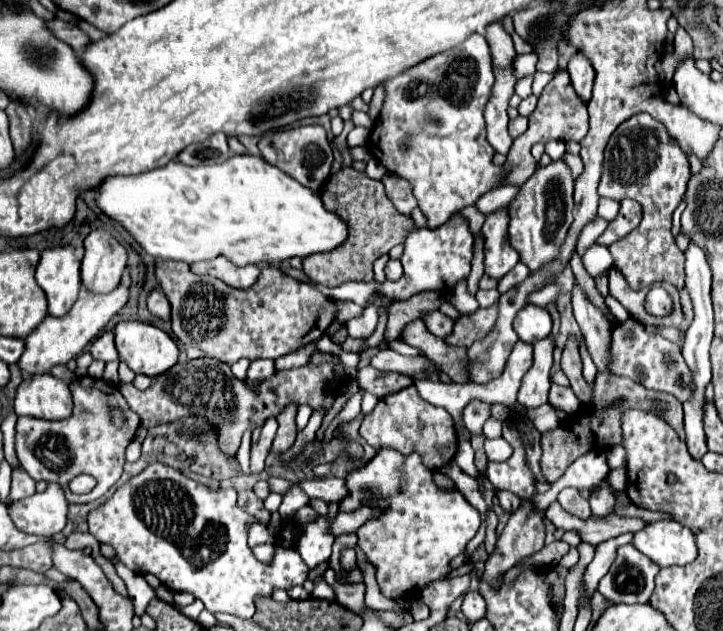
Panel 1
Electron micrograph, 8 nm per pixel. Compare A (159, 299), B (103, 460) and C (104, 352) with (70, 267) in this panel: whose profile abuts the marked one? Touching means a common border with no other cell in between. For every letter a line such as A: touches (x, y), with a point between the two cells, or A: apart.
A: apart
B: apart
C: apart

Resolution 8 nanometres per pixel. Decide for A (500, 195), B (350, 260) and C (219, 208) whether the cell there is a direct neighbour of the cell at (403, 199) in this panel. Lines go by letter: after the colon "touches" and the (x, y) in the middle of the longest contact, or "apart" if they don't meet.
A: apart
B: touches (391, 201)
C: apart

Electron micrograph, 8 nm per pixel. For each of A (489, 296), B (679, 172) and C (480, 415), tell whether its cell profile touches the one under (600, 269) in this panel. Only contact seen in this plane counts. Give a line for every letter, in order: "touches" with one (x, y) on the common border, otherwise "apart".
A: apart
B: touches (611, 256)
C: apart

